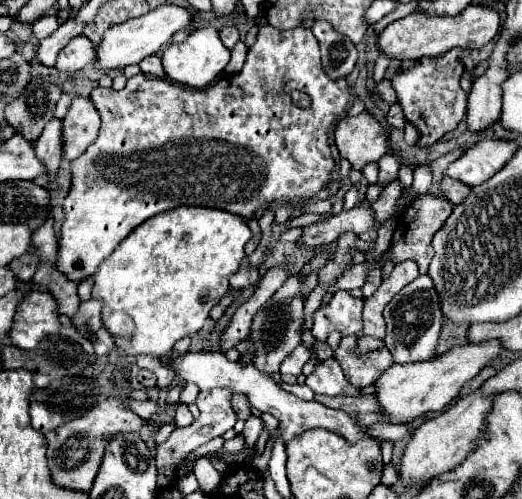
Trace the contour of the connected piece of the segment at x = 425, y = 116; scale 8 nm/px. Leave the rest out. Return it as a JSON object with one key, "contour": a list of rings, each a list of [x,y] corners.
{"contour":[[[453,48],[445,56],[421,58],[415,66],[399,70],[399,74],[391,78],[405,118],[421,132],[419,146],[435,144],[443,134],[456,128],[466,113],[467,94],[460,86],[463,64],[459,62],[459,56],[461,48]]]}

